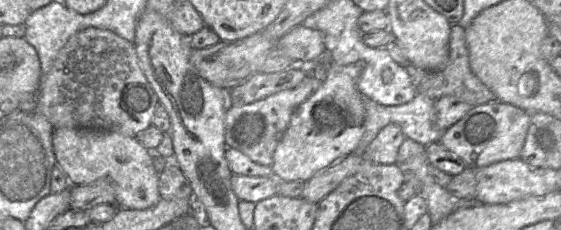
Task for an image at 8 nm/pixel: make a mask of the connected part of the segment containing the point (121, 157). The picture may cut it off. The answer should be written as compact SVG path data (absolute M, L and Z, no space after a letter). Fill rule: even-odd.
M58 128L54 129L52 145L56 161L72 185L90 184L108 177L115 183L114 205L118 208L142 210L154 207L160 201L159 173L152 152L136 137L100 129Z

